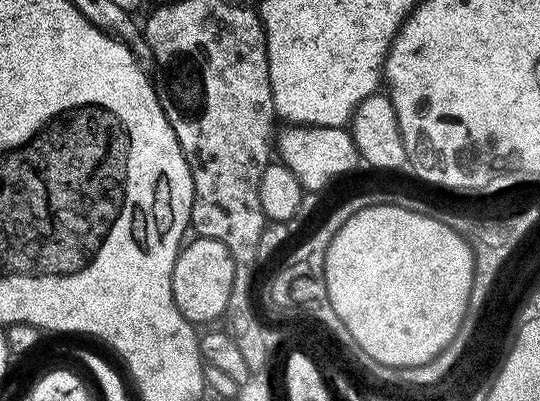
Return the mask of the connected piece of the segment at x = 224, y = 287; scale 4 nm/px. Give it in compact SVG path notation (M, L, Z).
M205 236L187 241L176 255L172 271L172 293L178 310L194 326L202 326L212 318L224 316L234 276L235 263L230 250L226 250L222 242Z

